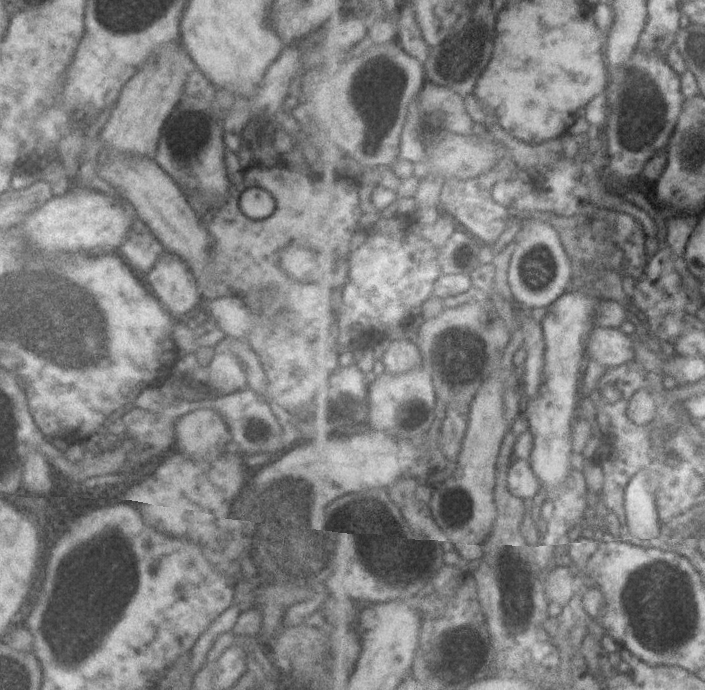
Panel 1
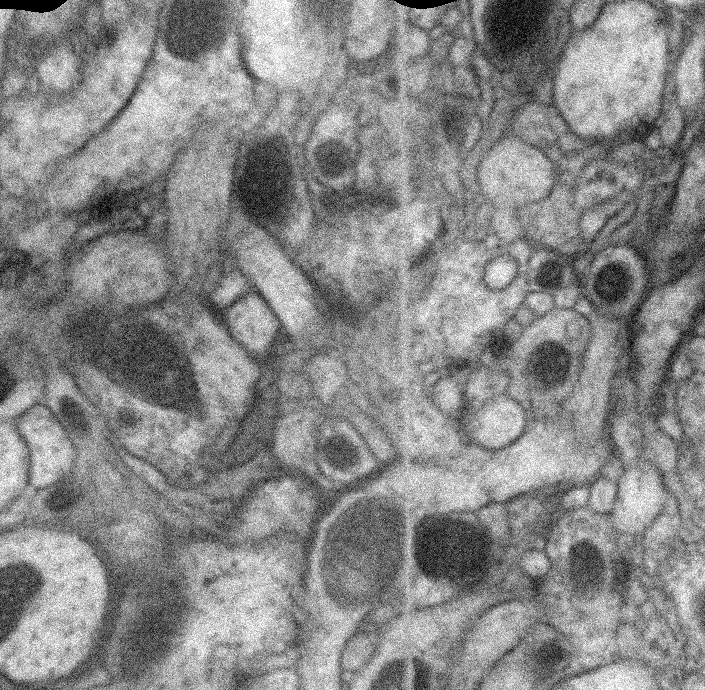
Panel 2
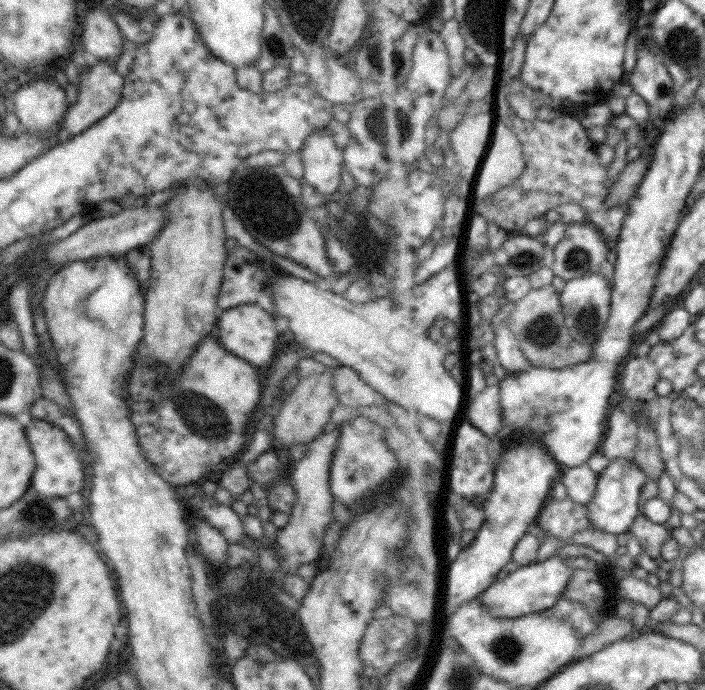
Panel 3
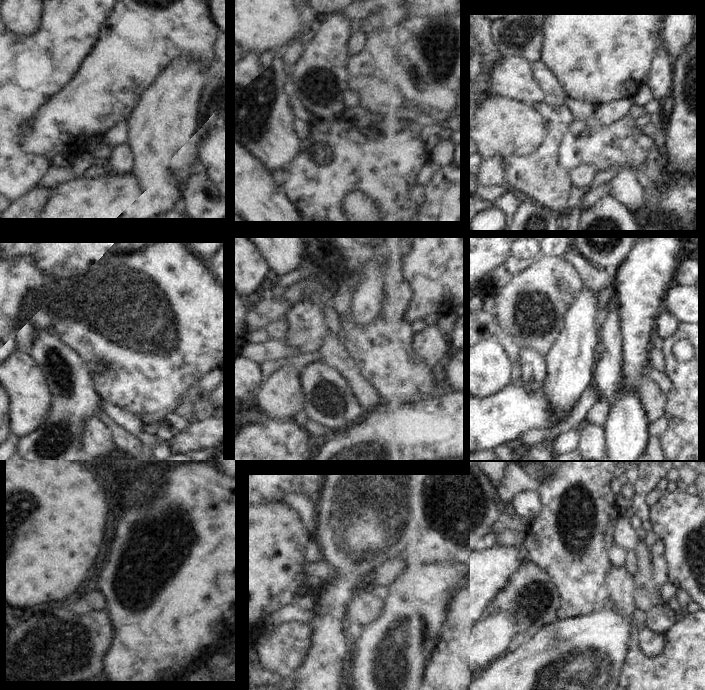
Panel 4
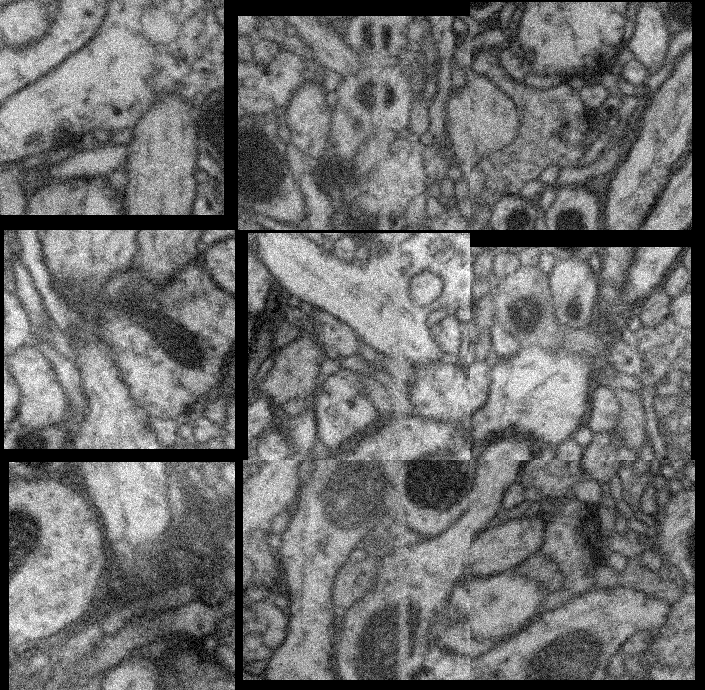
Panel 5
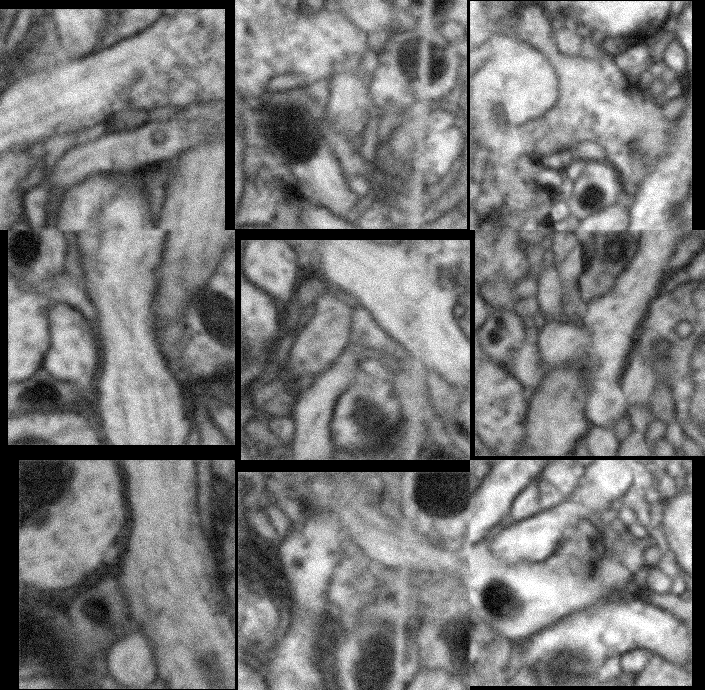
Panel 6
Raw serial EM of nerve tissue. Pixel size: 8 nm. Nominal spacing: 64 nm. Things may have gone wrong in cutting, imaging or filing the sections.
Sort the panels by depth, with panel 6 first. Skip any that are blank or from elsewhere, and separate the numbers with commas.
6, 3, 5, 2, 4, 1

